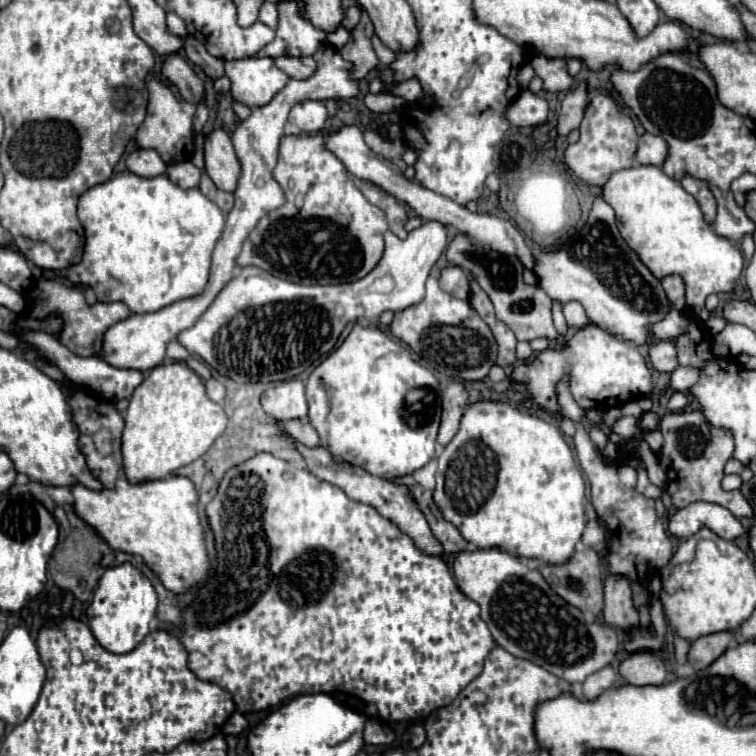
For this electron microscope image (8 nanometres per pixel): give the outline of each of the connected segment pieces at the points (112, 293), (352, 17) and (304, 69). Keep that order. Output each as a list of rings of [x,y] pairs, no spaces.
[[[121,172],[109,182],[89,188],[79,198],[77,208],[77,216],[85,228],[85,248],[81,262],[69,268],[69,280],[91,286],[99,302],[125,302],[133,314],[145,314],[203,292],[213,248],[225,228],[225,216],[199,188],[181,190],[167,176],[141,178]]]
[[[349,8],[349,10],[345,12],[345,18],[343,18],[343,26],[345,26],[345,30],[351,32],[351,30],[357,26],[359,16],[361,16],[361,10],[359,10],[359,8]]]
[[[279,56],[273,58],[277,68],[281,68],[291,78],[309,78],[315,72],[315,60],[309,56],[293,58],[293,56]]]

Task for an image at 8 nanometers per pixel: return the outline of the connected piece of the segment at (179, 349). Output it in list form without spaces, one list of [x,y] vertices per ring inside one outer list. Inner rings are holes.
[[[173,340],[171,344],[169,344],[169,348],[167,348],[167,358],[171,358],[171,360],[185,360],[189,356],[189,352],[177,342],[177,340]]]

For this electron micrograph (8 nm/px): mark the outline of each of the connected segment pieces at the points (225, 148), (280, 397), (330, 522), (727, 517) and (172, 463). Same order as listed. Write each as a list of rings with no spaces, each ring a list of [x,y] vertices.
[[[221,128],[205,136],[205,170],[217,188],[227,192],[235,190],[241,166],[233,150],[231,136]]]
[[[301,380],[281,382],[261,396],[263,410],[275,420],[295,420],[307,416],[305,384]]]
[[[261,452],[251,460],[231,468],[223,476],[219,490],[215,498],[207,504],[205,512],[211,532],[215,536],[217,568],[197,590],[195,600],[187,608],[183,608],[181,642],[189,654],[189,670],[199,680],[213,682],[225,688],[233,696],[235,708],[241,714],[279,706],[299,694],[325,692],[333,696],[339,704],[345,704],[345,708],[371,718],[375,716],[375,720],[381,722],[423,722],[429,712],[433,712],[433,708],[443,708],[445,704],[451,704],[457,698],[457,692],[461,692],[465,684],[481,674],[487,654],[495,648],[495,640],[487,624],[479,616],[479,604],[459,592],[443,556],[429,556],[421,552],[415,542],[397,528],[397,524],[383,518],[373,506],[347,498],[341,488],[319,480],[307,470],[293,468],[289,462],[275,458],[273,454]]]
[[[693,502],[677,510],[669,520],[669,532],[679,538],[689,538],[703,526],[723,540],[735,540],[743,534],[741,522],[727,508],[709,502]]]
[[[161,364],[135,388],[125,412],[121,452],[125,474],[131,484],[159,480],[201,458],[225,432],[227,414],[221,404],[207,398],[203,380],[185,364]]]

